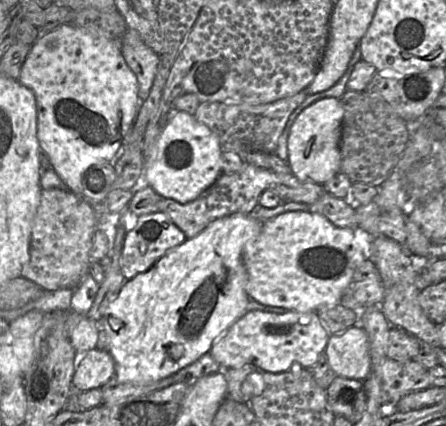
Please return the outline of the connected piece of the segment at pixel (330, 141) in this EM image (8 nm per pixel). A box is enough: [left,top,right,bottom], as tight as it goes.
[287,97,344,185]

